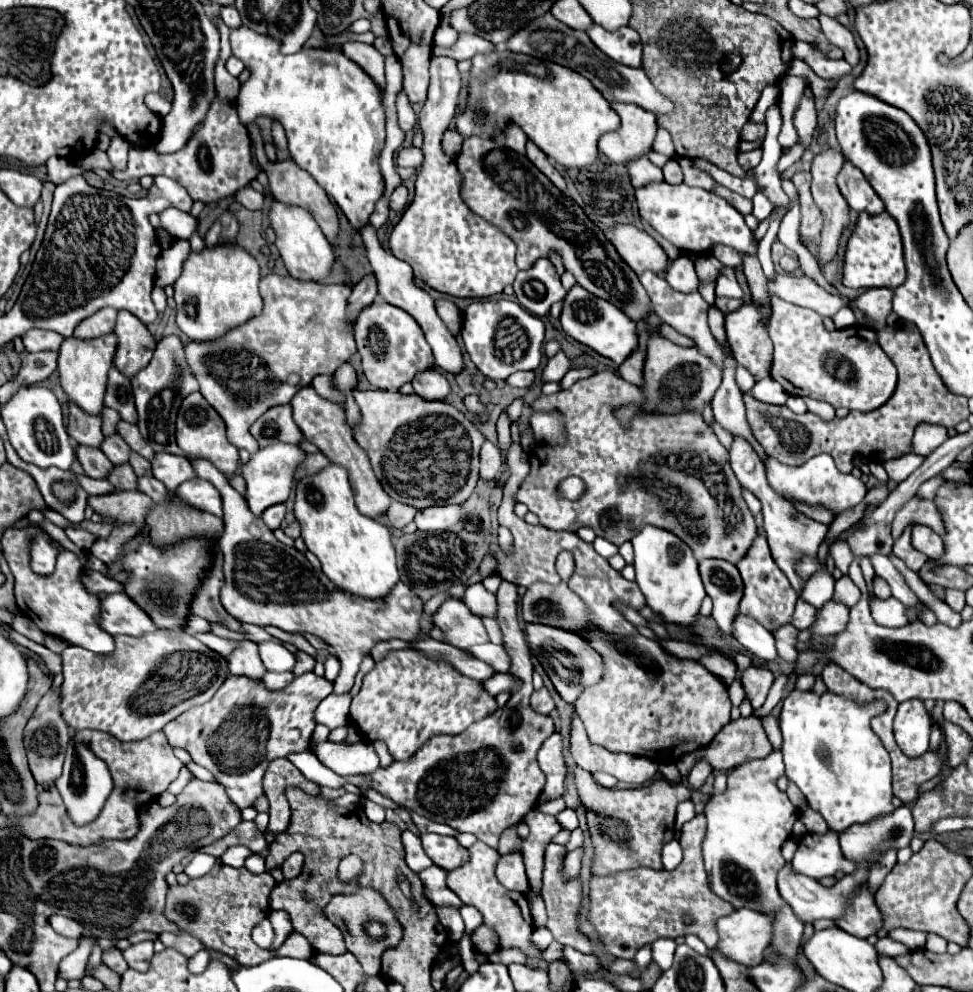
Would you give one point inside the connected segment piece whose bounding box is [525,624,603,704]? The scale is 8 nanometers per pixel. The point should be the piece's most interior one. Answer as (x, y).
(570, 665)

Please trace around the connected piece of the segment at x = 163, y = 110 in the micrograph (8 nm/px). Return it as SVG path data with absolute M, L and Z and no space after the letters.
M147 94L145 96L145 104L153 110L153 112L157 112L157 114L167 114L169 110L171 110L171 102L167 102L163 96L159 96L159 94Z

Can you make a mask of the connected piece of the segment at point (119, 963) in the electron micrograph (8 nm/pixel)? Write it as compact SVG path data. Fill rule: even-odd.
M111 948L111 950L103 952L103 964L107 964L117 974L123 974L129 968L125 958L123 958L123 954L121 954L121 950L117 950L117 948Z

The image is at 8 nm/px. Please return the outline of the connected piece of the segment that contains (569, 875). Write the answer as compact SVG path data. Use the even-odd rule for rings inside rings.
M579 847L566 855L566 863L563 873L565 879L572 879L578 875L584 852L585 849Z

